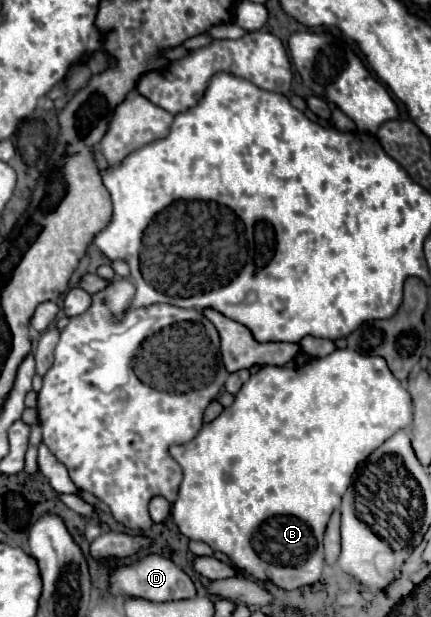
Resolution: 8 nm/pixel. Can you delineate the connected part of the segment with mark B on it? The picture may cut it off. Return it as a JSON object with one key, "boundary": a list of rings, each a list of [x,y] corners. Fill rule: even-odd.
{"boundary":[[[344,348],[344,350],[334,350],[332,354],[328,354],[324,358],[312,358],[310,362],[306,362],[302,366],[294,366],[294,368],[264,366],[256,374],[252,374],[250,380],[240,388],[240,392],[234,398],[234,404],[230,408],[226,408],[214,422],[204,424],[194,440],[190,440],[182,446],[170,448],[172,458],[184,470],[184,480],[180,486],[178,500],[172,504],[172,519],[186,538],[202,540],[212,550],[224,552],[240,572],[244,572],[260,582],[270,580],[284,590],[296,590],[306,584],[314,584],[314,582],[318,582],[318,578],[322,574],[322,566],[324,566],[324,548],[322,548],[324,528],[326,528],[328,518],[334,512],[334,508],[340,506],[340,498],[346,492],[346,488],[350,486],[356,466],[368,454],[372,454],[382,442],[386,442],[394,432],[398,432],[410,424],[412,424],[410,394],[392,376],[390,368],[386,366],[386,360],[380,356],[362,356],[350,348]]]}

